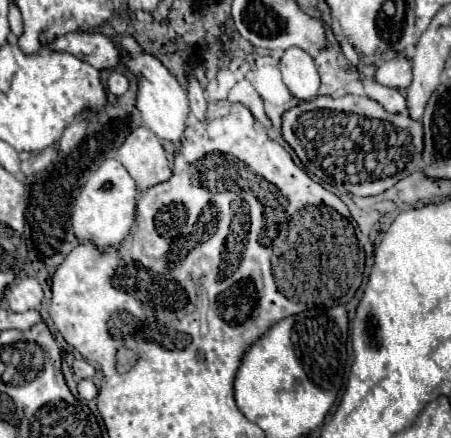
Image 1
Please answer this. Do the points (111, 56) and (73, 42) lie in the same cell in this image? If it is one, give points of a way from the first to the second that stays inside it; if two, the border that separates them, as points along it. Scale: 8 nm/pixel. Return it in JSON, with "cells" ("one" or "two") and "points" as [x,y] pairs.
{"cells":"one","points":[[102,42]]}

